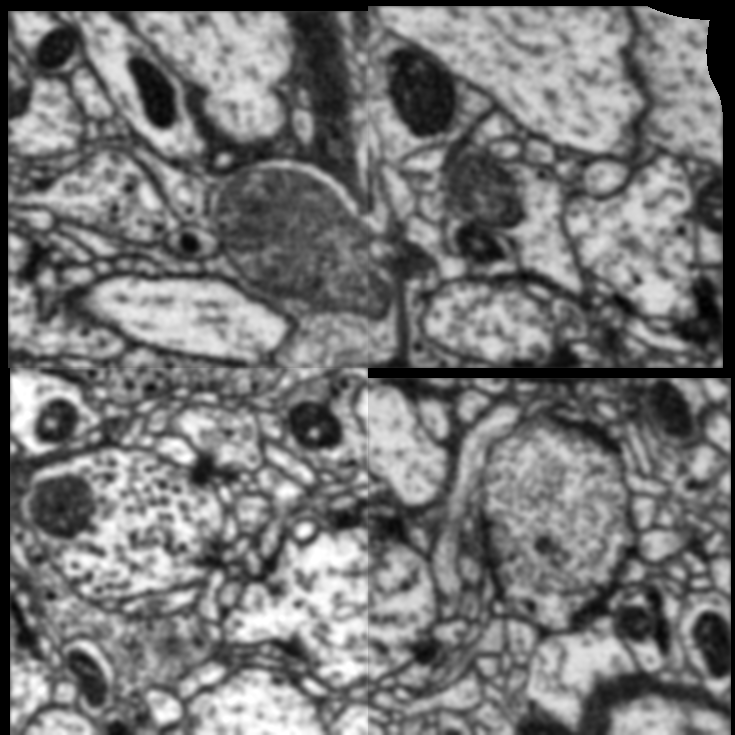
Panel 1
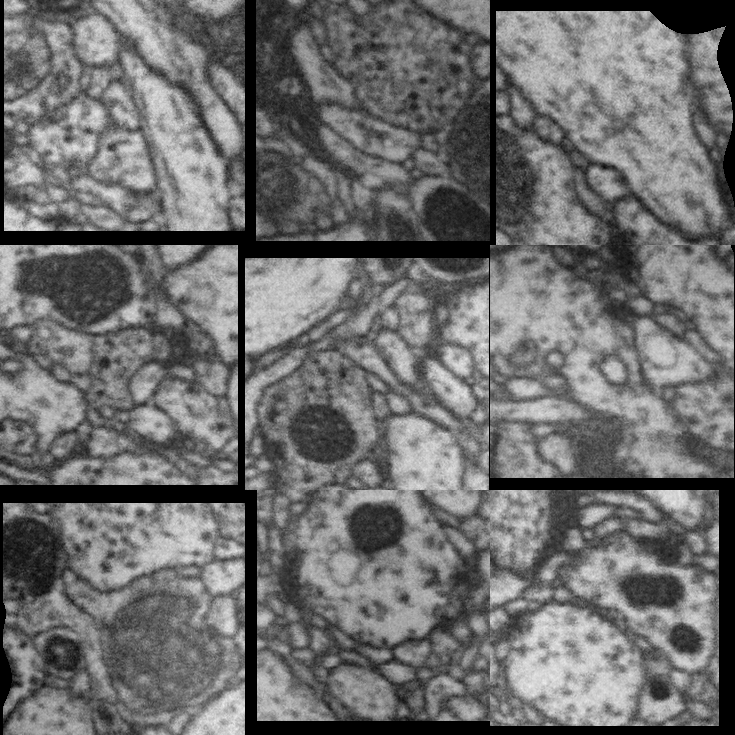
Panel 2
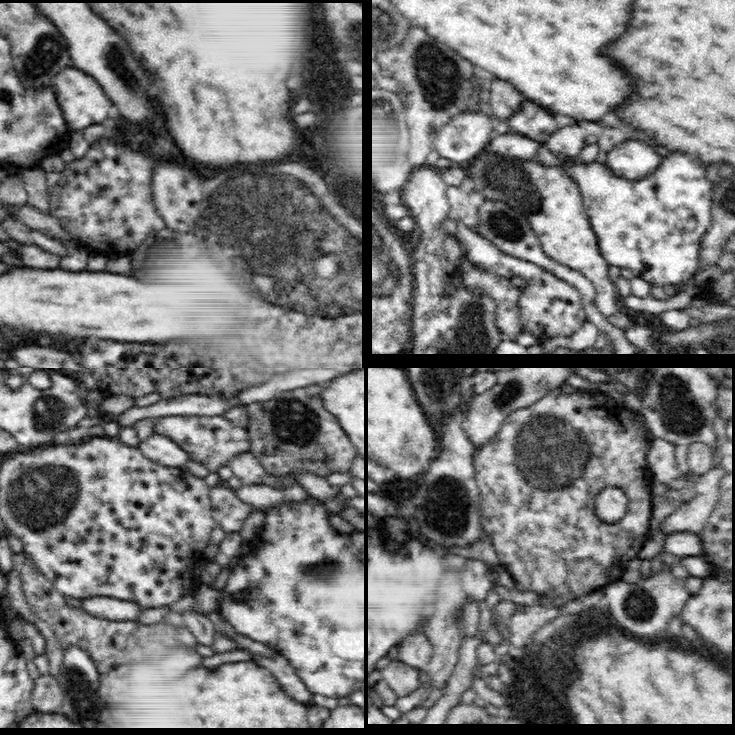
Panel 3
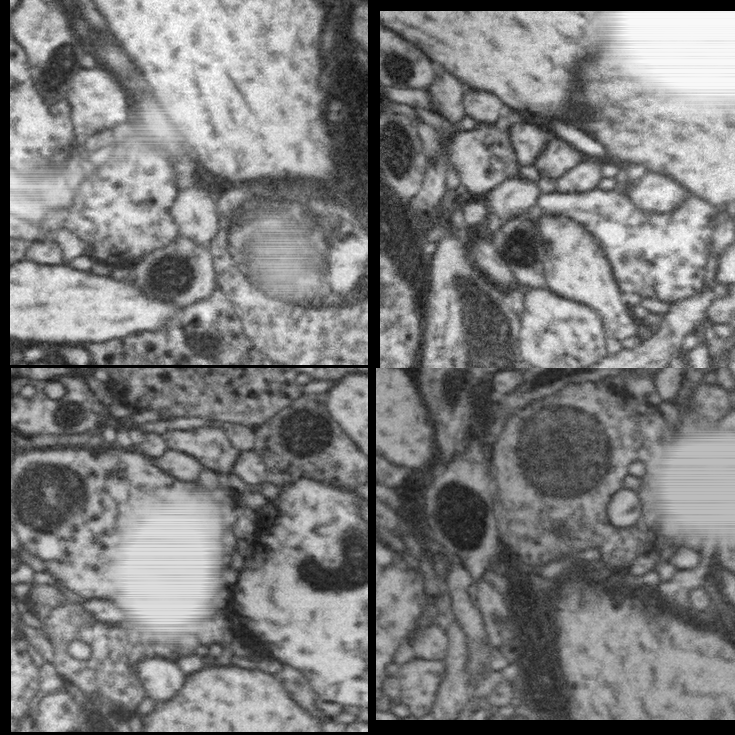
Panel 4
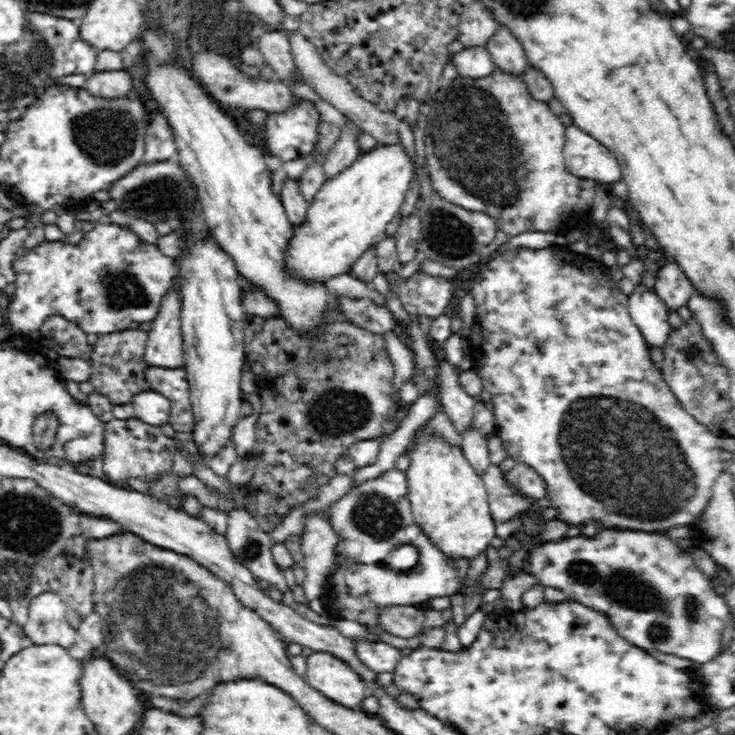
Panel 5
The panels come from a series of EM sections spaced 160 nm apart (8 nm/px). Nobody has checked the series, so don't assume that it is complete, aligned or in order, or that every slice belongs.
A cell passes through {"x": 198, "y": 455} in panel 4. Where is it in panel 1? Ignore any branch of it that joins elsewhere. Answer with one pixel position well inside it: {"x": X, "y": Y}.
{"x": 231, "y": 441}

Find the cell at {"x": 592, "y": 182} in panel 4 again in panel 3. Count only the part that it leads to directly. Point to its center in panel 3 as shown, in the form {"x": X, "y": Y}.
{"x": 569, "y": 143}

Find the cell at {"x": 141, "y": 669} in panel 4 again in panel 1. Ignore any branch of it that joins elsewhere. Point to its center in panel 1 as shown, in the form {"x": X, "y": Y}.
{"x": 163, "y": 707}

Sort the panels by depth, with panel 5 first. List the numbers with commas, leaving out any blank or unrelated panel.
5, 2, 1, 3, 4

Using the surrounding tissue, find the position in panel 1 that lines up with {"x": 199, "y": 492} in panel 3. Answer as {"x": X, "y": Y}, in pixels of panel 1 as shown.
{"x": 212, "y": 499}

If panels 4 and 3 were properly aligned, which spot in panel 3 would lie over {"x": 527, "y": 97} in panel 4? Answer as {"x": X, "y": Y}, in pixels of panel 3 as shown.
{"x": 519, "y": 73}

